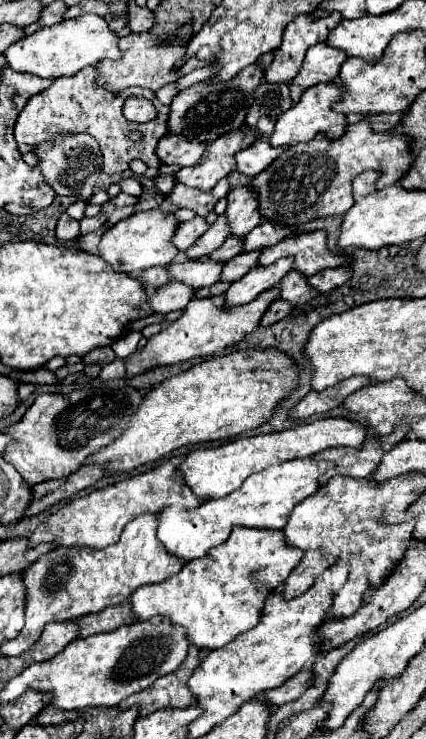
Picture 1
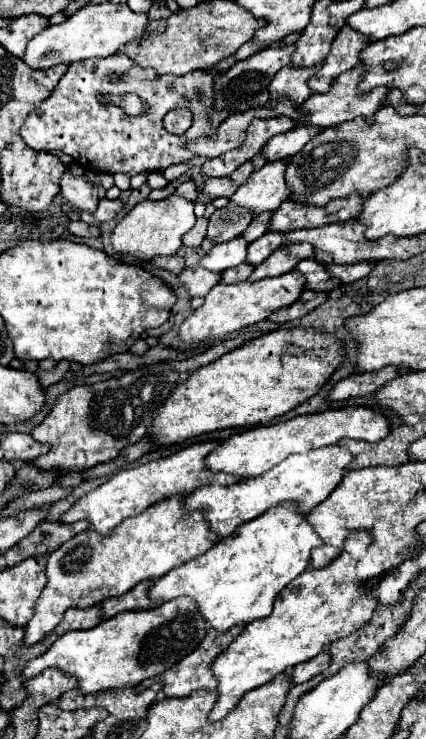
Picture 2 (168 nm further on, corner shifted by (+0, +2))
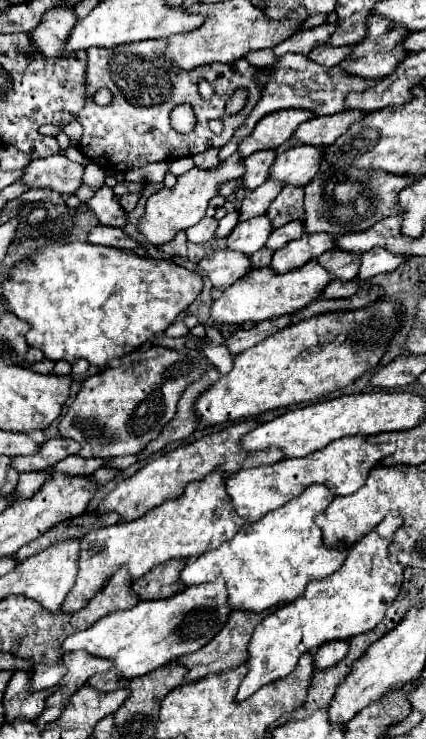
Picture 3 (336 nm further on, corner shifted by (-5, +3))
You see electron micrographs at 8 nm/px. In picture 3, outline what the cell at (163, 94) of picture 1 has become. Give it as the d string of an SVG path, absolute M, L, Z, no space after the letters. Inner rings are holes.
M266 48L254 52L250 52L245 59L253 66L263 68L271 66L275 63L275 56L272 48Z

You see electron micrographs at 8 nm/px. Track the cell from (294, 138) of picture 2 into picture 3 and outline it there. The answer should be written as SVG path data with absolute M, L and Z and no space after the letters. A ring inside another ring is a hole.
M338 112L332 116L316 116L308 120L306 124L300 124L294 136L302 144L310 146L322 146L322 144L332 144L338 136L342 136L350 124L358 122L364 114L362 112Z

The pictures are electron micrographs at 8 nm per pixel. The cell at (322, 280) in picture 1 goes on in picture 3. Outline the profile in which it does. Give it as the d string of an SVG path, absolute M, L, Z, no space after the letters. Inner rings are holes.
M372 248L370 252L360 256L360 272L358 272L358 280L368 280L376 274L384 274L384 272L392 272L394 268L398 268L406 258L404 256L396 256L386 252L384 248Z

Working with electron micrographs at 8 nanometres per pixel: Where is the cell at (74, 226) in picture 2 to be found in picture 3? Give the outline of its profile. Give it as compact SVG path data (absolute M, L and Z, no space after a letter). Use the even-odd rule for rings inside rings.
M102 224L90 230L88 242L90 242L90 244L112 246L112 248L120 248L120 250L134 250L134 248L138 248L138 244L136 244L132 238L128 238L122 228L102 226Z

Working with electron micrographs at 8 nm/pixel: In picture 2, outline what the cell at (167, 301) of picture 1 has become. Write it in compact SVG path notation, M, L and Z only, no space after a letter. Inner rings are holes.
M201 265L187 267L179 277L181 277L183 285L187 287L187 291L191 293L191 297L195 297L195 295L207 295L221 281L221 273L207 271Z

